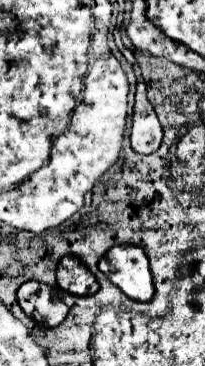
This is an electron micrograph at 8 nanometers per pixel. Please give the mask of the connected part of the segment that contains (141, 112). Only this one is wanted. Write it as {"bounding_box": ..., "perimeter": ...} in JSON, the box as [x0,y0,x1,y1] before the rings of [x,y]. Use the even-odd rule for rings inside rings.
{"bounding_box":[131,78,161,154],"perimeter":[[[139,78],[137,84],[137,96],[135,96],[135,108],[133,108],[133,132],[131,132],[131,146],[139,154],[153,154],[161,144],[161,124],[153,110],[153,106],[147,100],[145,84]]]}

